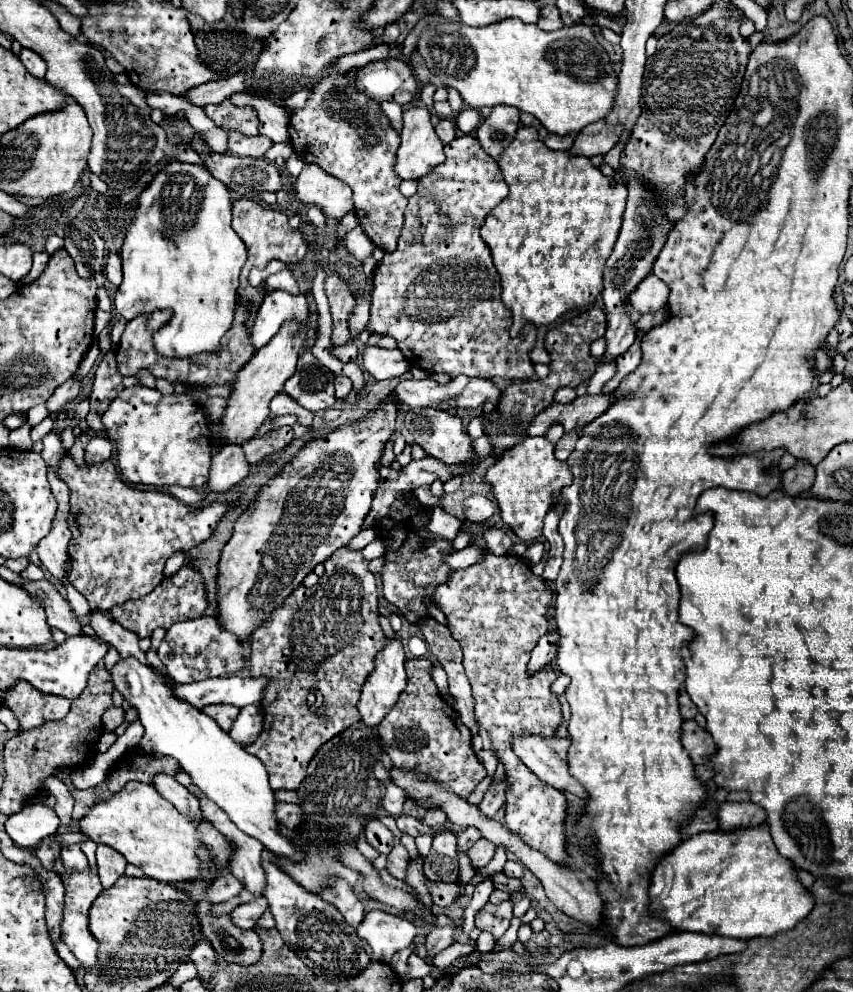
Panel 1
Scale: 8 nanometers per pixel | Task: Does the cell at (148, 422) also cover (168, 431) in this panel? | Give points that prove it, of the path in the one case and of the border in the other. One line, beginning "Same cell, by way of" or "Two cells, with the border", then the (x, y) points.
Same cell, by way of (157, 431)

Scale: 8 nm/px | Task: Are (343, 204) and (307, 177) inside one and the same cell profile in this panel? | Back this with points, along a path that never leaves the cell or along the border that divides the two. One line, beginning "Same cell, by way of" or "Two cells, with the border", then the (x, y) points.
Same cell, by way of (335, 188)

